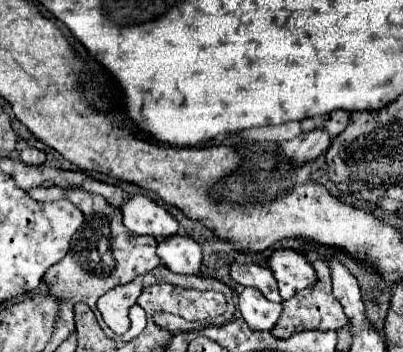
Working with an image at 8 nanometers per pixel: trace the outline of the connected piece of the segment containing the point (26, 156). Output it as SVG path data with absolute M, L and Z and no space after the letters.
M28 147L28 149L22 149L18 153L18 161L26 163L26 165L44 165L46 161L46 153L44 151L38 151L34 147Z

